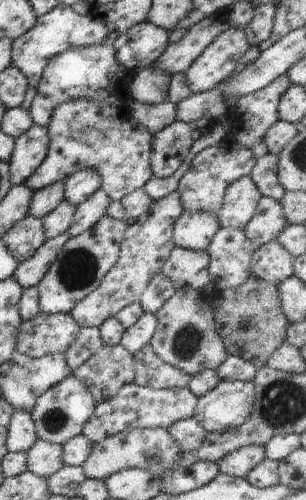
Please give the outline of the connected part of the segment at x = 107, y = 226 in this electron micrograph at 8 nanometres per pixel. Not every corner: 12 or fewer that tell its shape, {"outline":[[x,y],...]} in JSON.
{"outline":[[109,214],[57,252],[36,286],[69,314],[119,260],[128,224]]}

